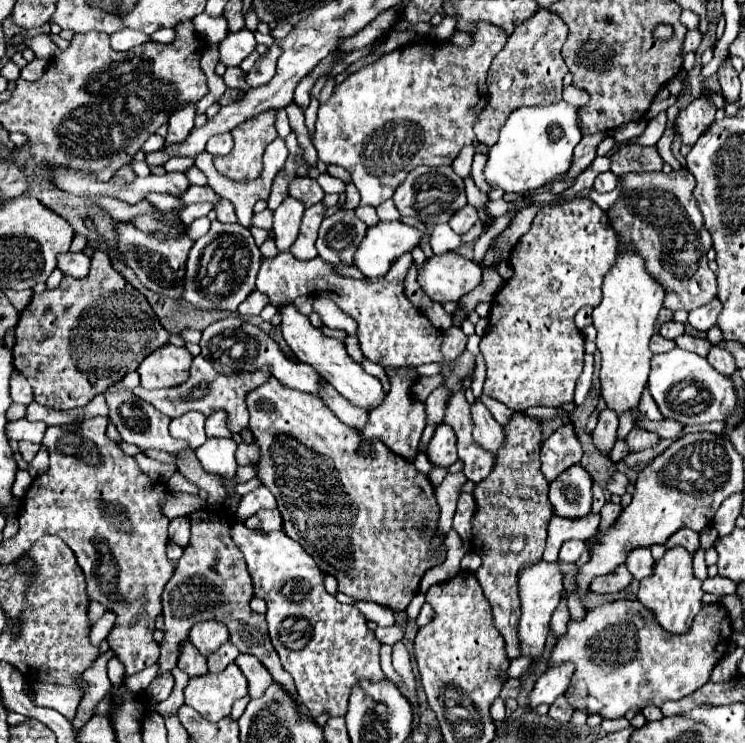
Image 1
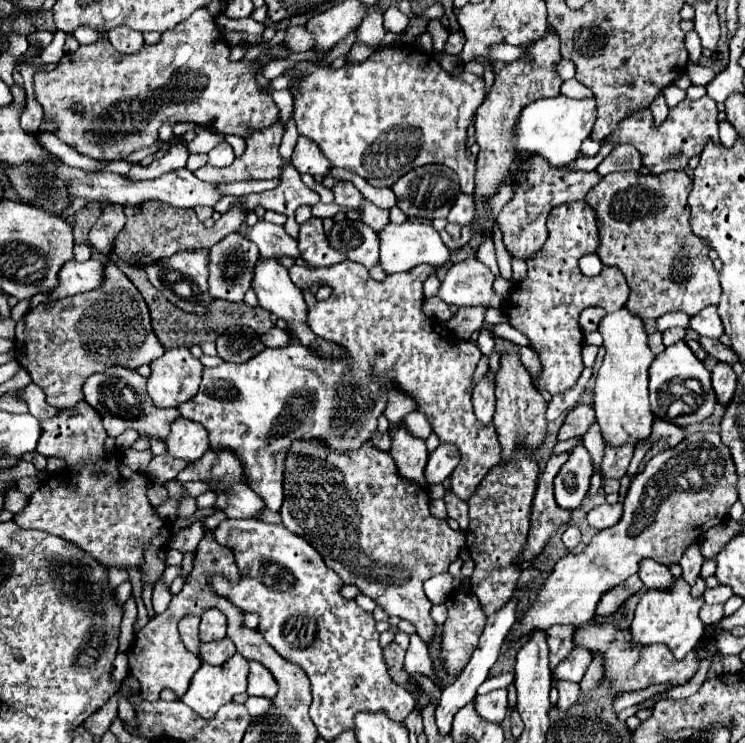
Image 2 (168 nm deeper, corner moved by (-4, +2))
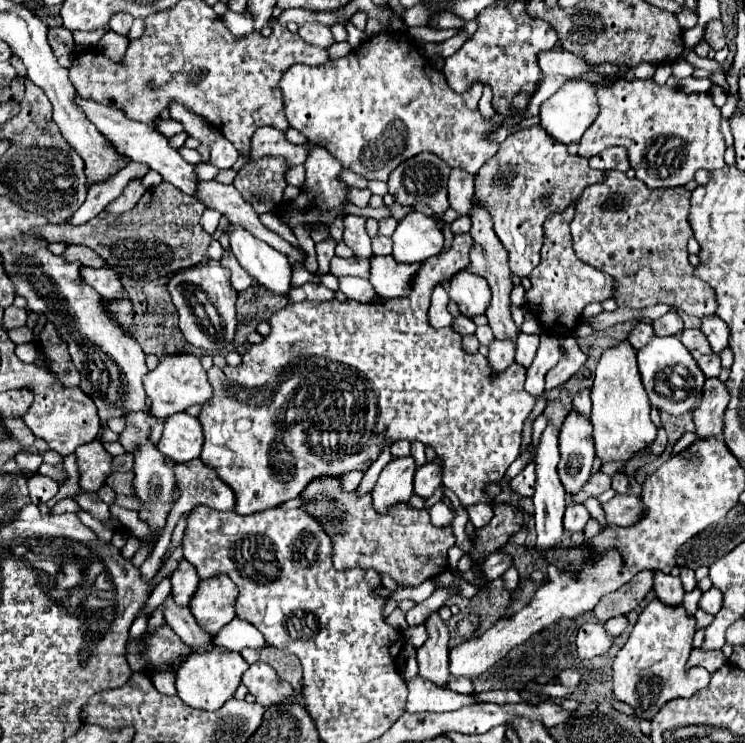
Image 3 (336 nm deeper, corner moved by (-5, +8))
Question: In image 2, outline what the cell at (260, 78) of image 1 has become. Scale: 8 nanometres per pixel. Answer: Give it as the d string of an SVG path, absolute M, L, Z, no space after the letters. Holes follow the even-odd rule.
M291 26L287 30L285 42L287 42L287 48L293 52L307 52L313 48L313 38L309 38L309 32L303 26Z

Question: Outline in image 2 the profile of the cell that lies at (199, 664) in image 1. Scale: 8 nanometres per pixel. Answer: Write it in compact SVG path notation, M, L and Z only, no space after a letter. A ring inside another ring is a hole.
M185 616L179 622L179 634L183 644L187 646L187 650L191 650L193 654L199 654L199 616Z

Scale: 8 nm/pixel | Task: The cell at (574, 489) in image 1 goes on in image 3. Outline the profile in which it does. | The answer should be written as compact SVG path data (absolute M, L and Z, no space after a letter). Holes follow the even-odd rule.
M568 414L560 430L558 476L568 494L576 494L590 478L594 460L592 424L580 414Z

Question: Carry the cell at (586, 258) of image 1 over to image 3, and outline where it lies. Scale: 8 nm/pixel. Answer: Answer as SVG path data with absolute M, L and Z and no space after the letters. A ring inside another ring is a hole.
M572 202L566 210L554 212L544 222L544 246L542 246L542 260L532 270L530 282L532 288L524 294L524 304L538 308L536 316L538 322L544 326L546 334L552 336L568 336L574 334L576 326L582 320L582 310L590 302L604 302L614 296L614 278L606 276L606 272L596 270L590 264L582 264L572 250L570 240L570 222L576 214L576 202Z

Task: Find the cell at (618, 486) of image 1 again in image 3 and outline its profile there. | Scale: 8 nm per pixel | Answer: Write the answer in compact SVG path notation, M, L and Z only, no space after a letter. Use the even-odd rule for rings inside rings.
M598 472L596 476L592 476L592 478L588 480L588 484L586 484L578 494L572 496L572 500L574 500L574 502L584 502L588 496L600 496L600 494L606 492L608 488L610 488L610 476Z

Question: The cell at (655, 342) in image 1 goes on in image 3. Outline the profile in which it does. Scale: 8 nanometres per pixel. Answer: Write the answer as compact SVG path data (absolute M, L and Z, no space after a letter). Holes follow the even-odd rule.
M640 322L640 324L634 326L634 330L630 332L628 340L630 340L630 344L634 344L636 350L640 350L640 348L644 348L644 346L652 340L652 336L654 336L654 328L652 328L650 324L646 324L646 322Z

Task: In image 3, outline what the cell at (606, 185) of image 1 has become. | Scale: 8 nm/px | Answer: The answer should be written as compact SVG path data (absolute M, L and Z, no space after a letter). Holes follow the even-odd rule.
M532 126L512 132L496 156L492 156L476 174L474 202L482 202L494 216L494 232L508 250L510 270L516 276L528 276L540 262L544 244L542 222L552 212L562 212L586 186L602 180L604 172L592 170L584 156L570 156L564 144L550 140L542 128Z

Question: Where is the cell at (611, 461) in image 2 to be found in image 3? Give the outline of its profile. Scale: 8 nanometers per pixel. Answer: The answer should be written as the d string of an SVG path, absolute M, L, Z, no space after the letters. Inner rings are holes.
M616 472L612 476L612 488L616 490L616 494L626 494L628 492L628 478L624 472Z

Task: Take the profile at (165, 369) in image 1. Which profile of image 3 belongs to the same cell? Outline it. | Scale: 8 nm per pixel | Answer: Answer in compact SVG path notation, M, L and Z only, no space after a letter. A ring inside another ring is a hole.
M166 354L160 358L160 364L146 374L144 380L146 396L152 402L152 414L164 420L170 414L184 412L192 404L204 404L212 396L212 388L208 384L206 372L200 364L200 358L194 354Z

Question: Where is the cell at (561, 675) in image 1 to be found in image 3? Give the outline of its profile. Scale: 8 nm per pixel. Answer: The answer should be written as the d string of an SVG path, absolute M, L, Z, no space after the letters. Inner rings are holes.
M586 622L580 626L576 636L576 654L580 660L592 660L594 656L604 654L612 646L614 638L606 634L604 626L596 622Z

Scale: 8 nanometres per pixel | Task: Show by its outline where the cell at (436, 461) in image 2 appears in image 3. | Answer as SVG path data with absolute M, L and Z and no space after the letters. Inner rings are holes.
M438 460L422 464L414 476L414 492L430 498L438 486L442 486L442 464Z

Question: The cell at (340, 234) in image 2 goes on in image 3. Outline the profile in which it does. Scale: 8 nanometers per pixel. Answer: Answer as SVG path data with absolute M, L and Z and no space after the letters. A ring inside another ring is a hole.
M374 236L372 238L372 252L374 252L374 256L386 256L386 254L390 254L390 238L386 238L386 236Z

